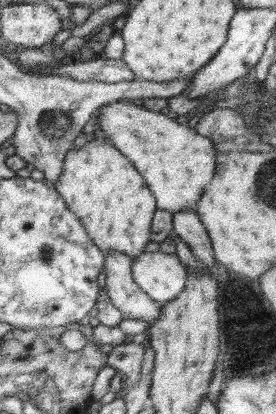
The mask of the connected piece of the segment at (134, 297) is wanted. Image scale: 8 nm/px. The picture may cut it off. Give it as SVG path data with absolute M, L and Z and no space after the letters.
M113 251L103 254L102 273L110 304L116 307L122 319L138 319L146 323L146 330L162 313L162 304L141 292L131 275L131 259Z

